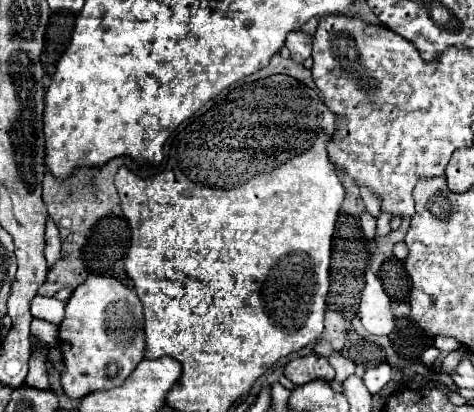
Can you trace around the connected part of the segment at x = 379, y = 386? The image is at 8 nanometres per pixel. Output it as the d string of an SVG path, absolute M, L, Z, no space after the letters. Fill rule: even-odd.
M387 362L379 364L377 368L367 370L363 376L363 382L371 394L379 394L389 380L391 380L391 366Z

